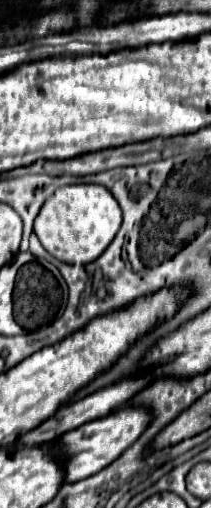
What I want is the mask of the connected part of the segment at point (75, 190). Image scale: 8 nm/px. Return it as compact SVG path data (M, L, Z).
M73 184L55 190L35 218L35 234L43 248L67 264L89 264L97 260L113 242L119 226L121 208L111 192L101 184Z

